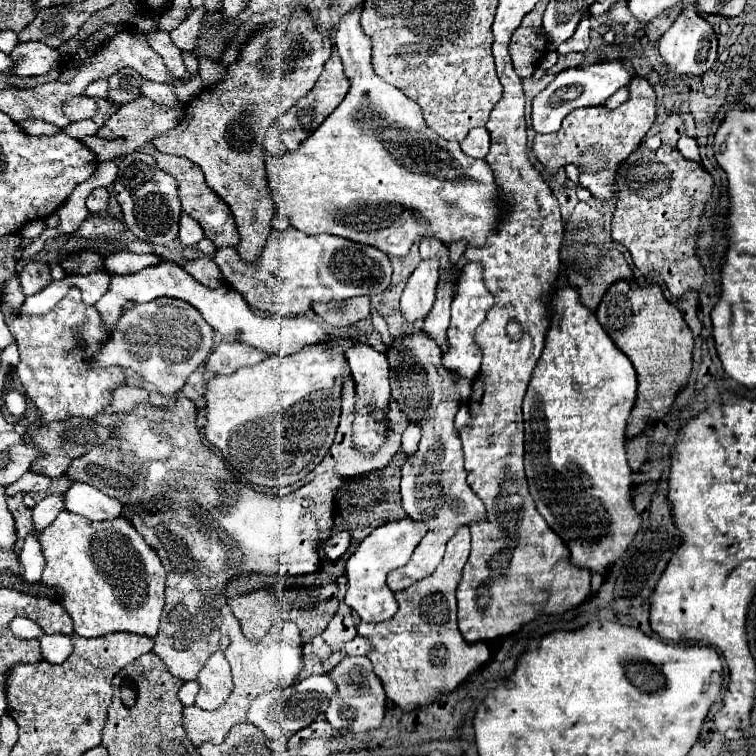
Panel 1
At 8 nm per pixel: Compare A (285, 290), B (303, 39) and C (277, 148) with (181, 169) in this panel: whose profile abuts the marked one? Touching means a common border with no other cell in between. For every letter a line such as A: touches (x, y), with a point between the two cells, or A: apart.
A: touches (225, 246)
B: touches (206, 182)
C: apart

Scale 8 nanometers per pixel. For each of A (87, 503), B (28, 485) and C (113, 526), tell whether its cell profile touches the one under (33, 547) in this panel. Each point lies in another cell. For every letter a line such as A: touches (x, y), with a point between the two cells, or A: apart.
A: apart
B: apart
C: touches (43, 556)

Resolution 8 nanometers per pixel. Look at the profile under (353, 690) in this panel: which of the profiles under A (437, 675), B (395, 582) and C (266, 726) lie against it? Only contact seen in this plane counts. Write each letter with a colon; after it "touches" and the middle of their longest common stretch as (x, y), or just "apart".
A: touches (378, 678)
B: apart
C: touches (332, 695)

